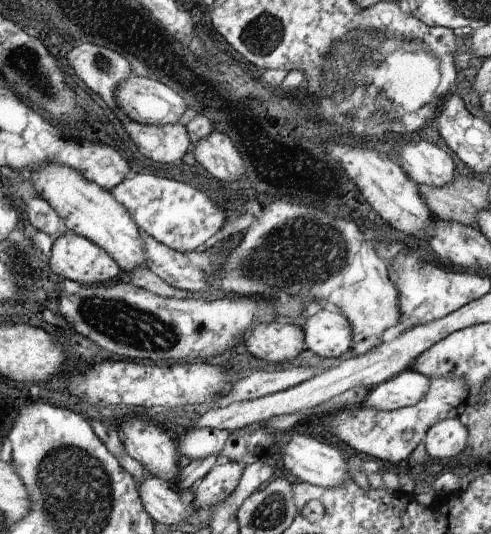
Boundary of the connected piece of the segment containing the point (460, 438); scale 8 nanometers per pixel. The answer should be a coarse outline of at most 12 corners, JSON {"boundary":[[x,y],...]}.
{"boundary":[[464,418],[439,421],[427,432],[426,451],[436,459],[467,447]]}

